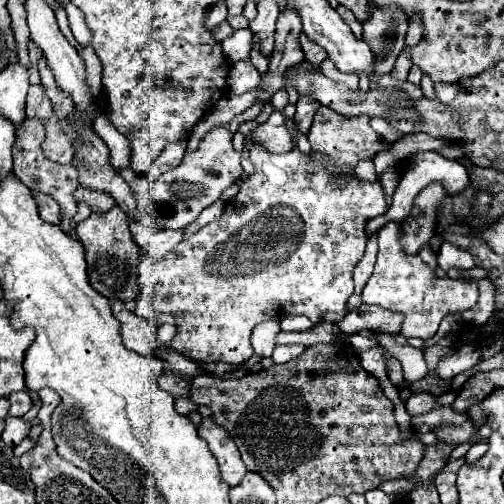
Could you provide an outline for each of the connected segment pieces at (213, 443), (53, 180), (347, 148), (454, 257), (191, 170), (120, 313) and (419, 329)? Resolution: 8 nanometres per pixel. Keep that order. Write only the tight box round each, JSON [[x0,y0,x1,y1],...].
[[196,418,246,486],[12,118,80,236],[308,106,382,170],[438,242,476,270],[148,124,244,230],[114,300,166,356],[362,222,478,340]]

